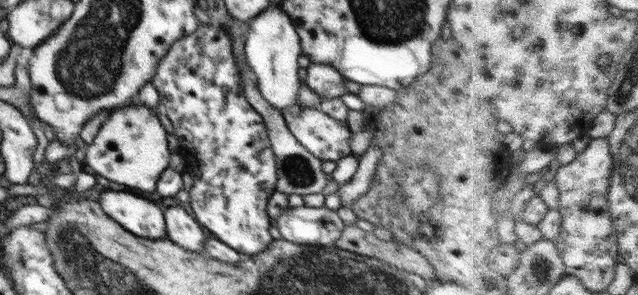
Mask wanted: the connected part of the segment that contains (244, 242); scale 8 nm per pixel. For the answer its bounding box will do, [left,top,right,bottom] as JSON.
[151,24,277,257]

